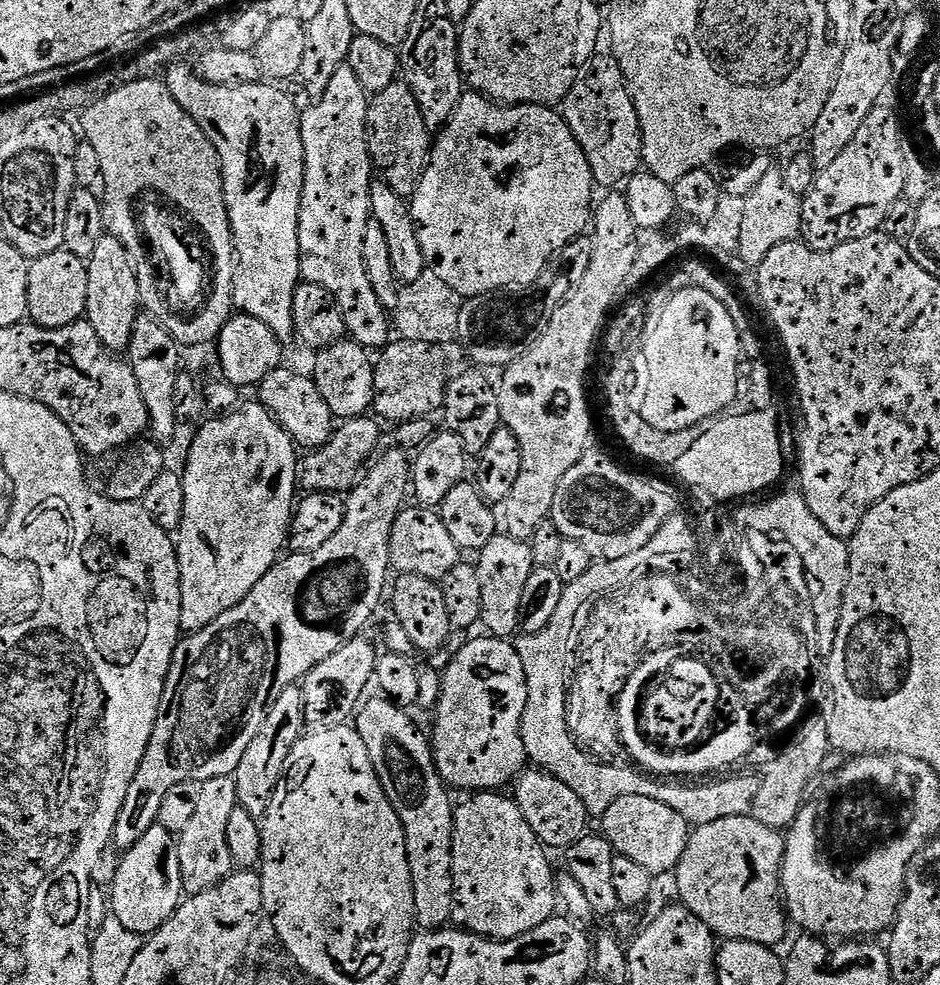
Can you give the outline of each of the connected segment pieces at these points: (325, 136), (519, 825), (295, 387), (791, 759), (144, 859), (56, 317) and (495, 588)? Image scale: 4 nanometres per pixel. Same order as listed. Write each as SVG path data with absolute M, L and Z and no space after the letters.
M345 62L334 70L326 90L319 93L317 100L320 101L299 113L300 138L304 147L304 181L298 214L298 246L301 277L307 283L322 286L334 294L351 339L363 348L380 350L390 340L390 312L378 294L374 294L374 286L370 286L370 278L366 278L366 266L362 262L362 234L366 234L366 226L370 223L370 190L374 183L366 126L369 99L362 82L358 82L354 70L350 70Z
M476 792L465 804L457 803L452 813L451 923L489 940L526 934L552 919L558 908L549 853L522 818L515 799L504 795L508 794Z
M281 366L270 370L266 378L258 385L258 402L286 430L297 447L311 450L322 447L329 440L336 428L336 420L326 406L326 398L318 394L318 386L311 375L295 372L292 368Z
M810 716L799 725L796 737L785 746L764 768L764 776L759 777L758 798L754 798L751 816L762 826L777 830L787 830L798 818L806 801L803 792L819 777L820 767L830 749L830 737L826 734L826 721L817 716Z
M157 822L150 826L132 848L123 853L116 877L110 884L110 912L127 930L147 937L166 923L182 903L184 883L180 877L176 840Z
M66 250L35 257L28 265L27 319L39 328L70 326L86 310L86 274L88 266Z
M498 534L486 546L480 549L474 567L482 582L482 610L480 624L497 638L512 638L517 635L519 624L519 607L522 590L533 570L531 546L523 540L515 540L506 534Z

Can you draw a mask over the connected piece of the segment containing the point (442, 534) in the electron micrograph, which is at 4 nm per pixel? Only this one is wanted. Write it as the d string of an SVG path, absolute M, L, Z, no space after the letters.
M428 506L405 507L396 516L388 538L388 562L397 573L421 576L427 580L443 581L444 575L461 563L462 549L442 522L439 511Z

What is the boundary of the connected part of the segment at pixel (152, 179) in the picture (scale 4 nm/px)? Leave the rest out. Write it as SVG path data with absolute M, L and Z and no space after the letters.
M145 78L129 84L122 84L112 92L107 92L99 100L93 100L83 109L84 136L83 139L94 150L100 163L100 180L104 184L102 191L102 207L104 210L104 227L111 235L118 232L128 232L132 228L132 220L128 220L128 196L136 192L136 188L144 188L144 184L156 184L156 188L164 188L168 196L176 196L184 208L196 216L203 224L205 232L212 239L212 247L216 249L217 260L227 269L233 261L232 231L230 218L224 201L224 187L220 177L220 160L212 143L202 134L202 130L174 102L167 83L160 78Z

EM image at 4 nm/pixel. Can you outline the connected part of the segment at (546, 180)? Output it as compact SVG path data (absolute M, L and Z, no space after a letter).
M465 91L453 110L452 117L447 124L439 129L440 136L431 141L428 154L428 164L420 175L420 180L410 197L412 221L416 224L418 234L418 246L422 246L424 255L424 267L438 276L451 290L456 290L463 298L469 296L481 296L487 292L515 289L518 287L527 289L537 283L549 264L553 263L555 254L563 253L564 249L573 240L585 235L590 221L594 216L594 196L592 200L592 188L594 181L590 162L586 162L586 154L582 154L582 146L574 138L570 126L566 126L563 115L555 107L543 104L498 104L494 100L482 96L478 92Z

